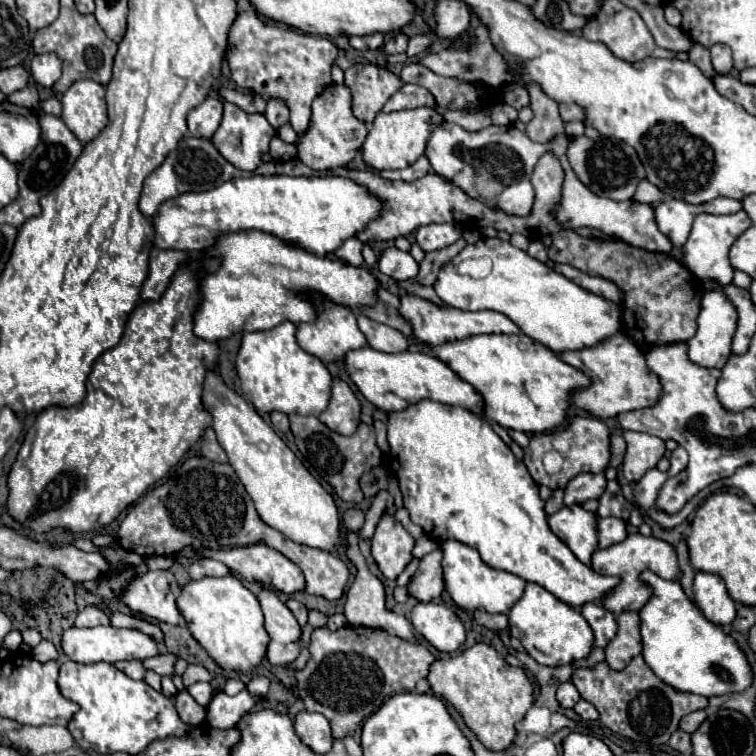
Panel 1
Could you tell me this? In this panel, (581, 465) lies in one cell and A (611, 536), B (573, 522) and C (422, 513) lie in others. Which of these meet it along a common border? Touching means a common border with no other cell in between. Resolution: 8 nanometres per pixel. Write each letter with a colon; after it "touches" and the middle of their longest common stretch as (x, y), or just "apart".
A: apart
B: apart
C: touches (529, 473)

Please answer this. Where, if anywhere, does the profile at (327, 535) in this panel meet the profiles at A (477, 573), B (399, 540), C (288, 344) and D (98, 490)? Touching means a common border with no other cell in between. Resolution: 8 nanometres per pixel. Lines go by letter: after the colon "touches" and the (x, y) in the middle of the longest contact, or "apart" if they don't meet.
A: apart
B: apart
C: touches (249, 402)
D: touches (201, 396)

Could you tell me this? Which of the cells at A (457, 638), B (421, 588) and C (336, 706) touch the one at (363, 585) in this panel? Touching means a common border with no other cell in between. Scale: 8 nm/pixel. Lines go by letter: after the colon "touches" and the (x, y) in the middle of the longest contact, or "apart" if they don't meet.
A: touches (414, 629)
B: apart
C: touches (385, 631)

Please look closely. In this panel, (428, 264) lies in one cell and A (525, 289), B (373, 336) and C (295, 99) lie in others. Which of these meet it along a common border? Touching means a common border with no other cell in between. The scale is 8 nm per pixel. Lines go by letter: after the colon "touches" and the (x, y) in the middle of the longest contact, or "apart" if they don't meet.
A: touches (446, 263)
B: apart
C: apart

